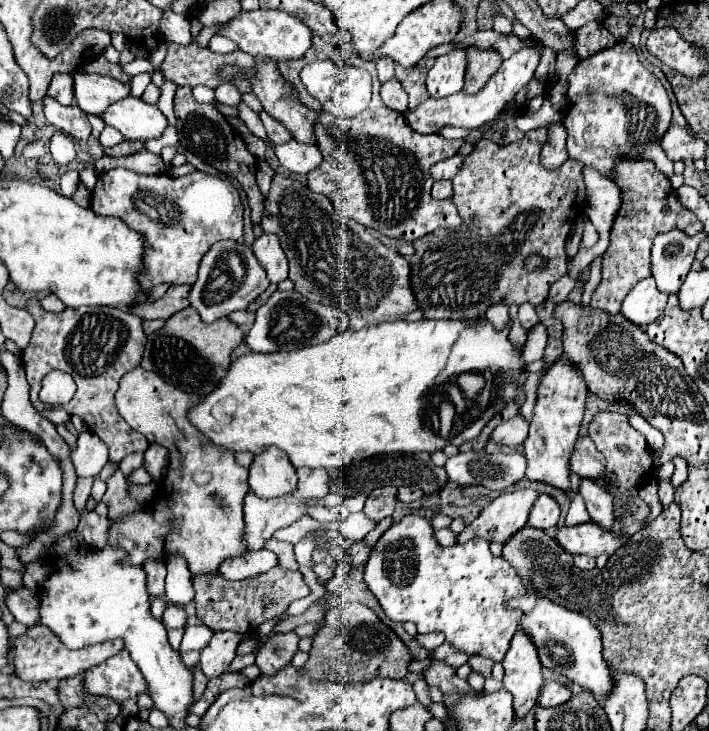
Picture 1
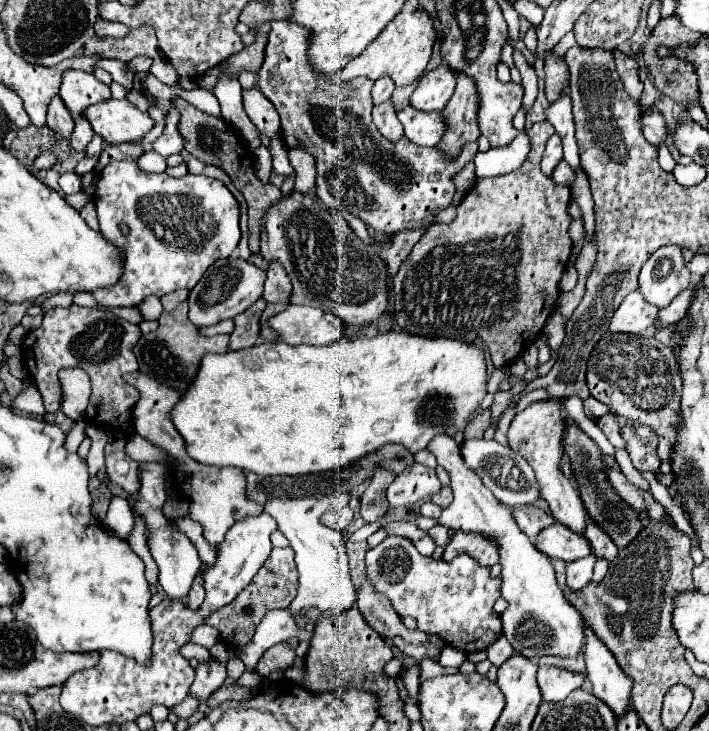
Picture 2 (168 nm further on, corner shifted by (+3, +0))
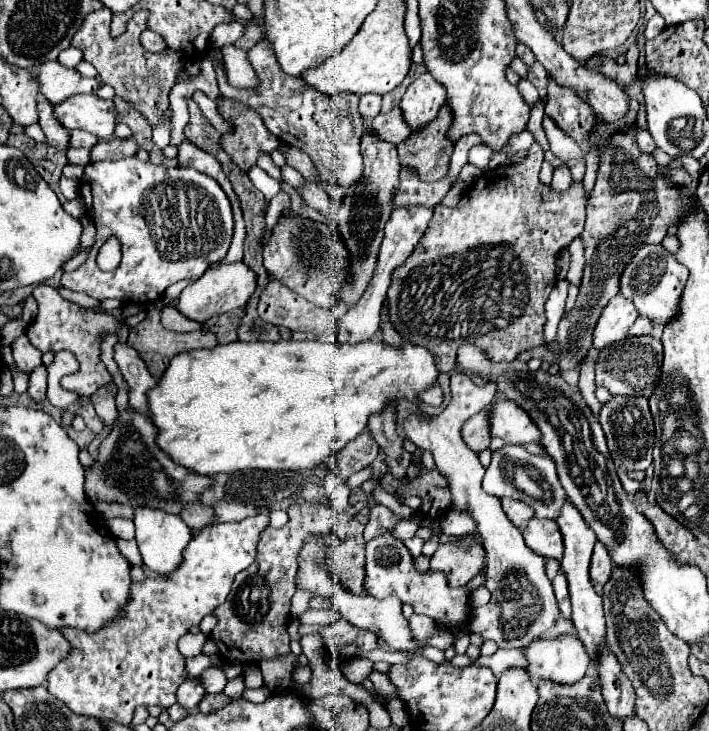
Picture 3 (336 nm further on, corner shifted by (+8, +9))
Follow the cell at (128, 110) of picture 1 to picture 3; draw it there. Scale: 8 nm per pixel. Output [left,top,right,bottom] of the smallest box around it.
[54,95,116,139]

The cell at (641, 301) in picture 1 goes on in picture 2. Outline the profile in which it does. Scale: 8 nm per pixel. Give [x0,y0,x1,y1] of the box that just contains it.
[609,290,659,334]

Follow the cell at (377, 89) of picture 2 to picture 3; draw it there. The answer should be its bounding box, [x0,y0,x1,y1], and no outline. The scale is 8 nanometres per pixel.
[358,95,382,121]

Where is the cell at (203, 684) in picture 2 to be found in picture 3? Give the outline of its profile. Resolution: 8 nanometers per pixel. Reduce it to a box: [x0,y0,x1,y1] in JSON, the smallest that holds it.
[176,679,204,709]

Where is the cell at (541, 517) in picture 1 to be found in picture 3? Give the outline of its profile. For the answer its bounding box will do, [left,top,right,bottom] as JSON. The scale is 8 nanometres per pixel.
[500,497,534,529]

